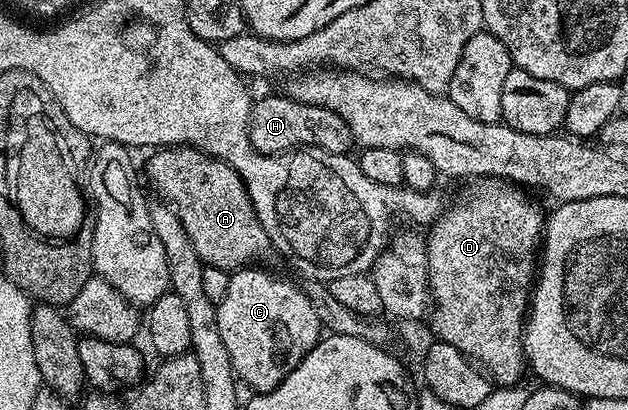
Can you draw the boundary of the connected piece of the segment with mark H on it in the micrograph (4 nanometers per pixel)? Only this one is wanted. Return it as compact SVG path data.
M285 93L269 95L266 99L258 98L254 102L249 118L249 136L254 149L264 155L279 155L294 149L316 149L332 155L344 155L355 147L351 129L347 129L347 121L343 121L339 113L290 99Z

